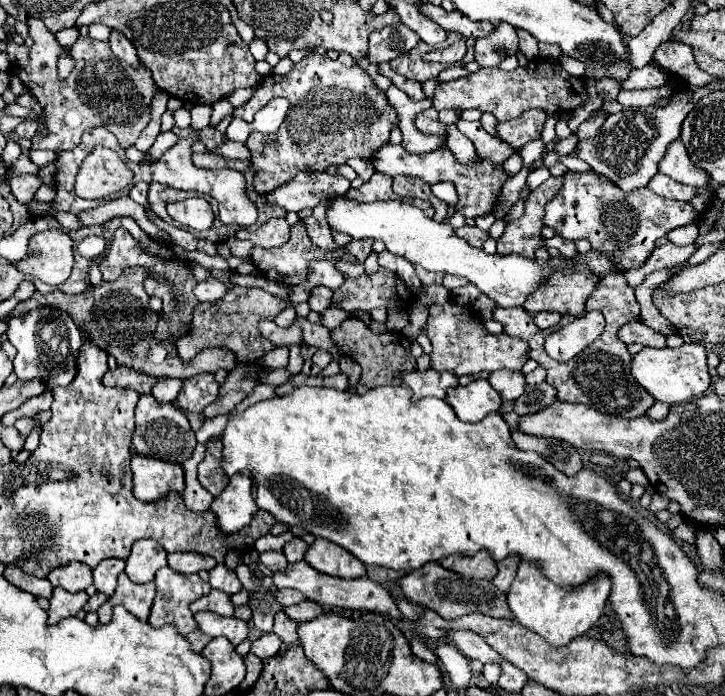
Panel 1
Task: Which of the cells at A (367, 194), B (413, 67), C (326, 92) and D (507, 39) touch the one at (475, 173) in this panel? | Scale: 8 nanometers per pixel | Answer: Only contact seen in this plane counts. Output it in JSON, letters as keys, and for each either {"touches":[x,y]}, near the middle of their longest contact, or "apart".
{"A":{"touches":[384,174]},"B":"apart","C":{"touches":[377,150]},"D":"apart"}

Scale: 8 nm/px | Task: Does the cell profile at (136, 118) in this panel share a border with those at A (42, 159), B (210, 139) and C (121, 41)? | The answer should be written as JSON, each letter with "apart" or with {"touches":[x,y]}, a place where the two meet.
{"A":{"touches":[44,149]},"B":"apart","C":{"touches":[119,58]}}

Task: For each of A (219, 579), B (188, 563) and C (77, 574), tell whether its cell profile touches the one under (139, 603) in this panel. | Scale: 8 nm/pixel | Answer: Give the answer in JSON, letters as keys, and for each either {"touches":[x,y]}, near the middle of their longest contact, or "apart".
{"A":"apart","B":"apart","C":"apart"}

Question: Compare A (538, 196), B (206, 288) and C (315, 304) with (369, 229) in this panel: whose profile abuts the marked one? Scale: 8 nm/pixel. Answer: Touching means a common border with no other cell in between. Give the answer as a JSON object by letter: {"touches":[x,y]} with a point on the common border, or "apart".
{"A":{"touches":[516,253]},"B":"apart","C":"apart"}

